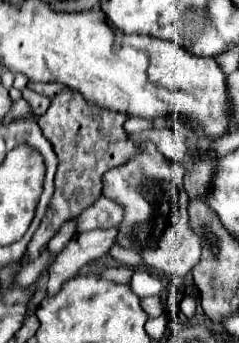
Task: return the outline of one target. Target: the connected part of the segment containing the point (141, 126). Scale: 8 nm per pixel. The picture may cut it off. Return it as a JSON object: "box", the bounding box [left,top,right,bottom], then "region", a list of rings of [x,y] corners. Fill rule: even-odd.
{"box":[124,117,152,133],"region":[[[128,117],[128,121],[124,123],[124,129],[126,133],[138,133],[138,131],[144,131],[152,127],[152,121],[146,121],[146,119],[136,119],[136,117]]]}

